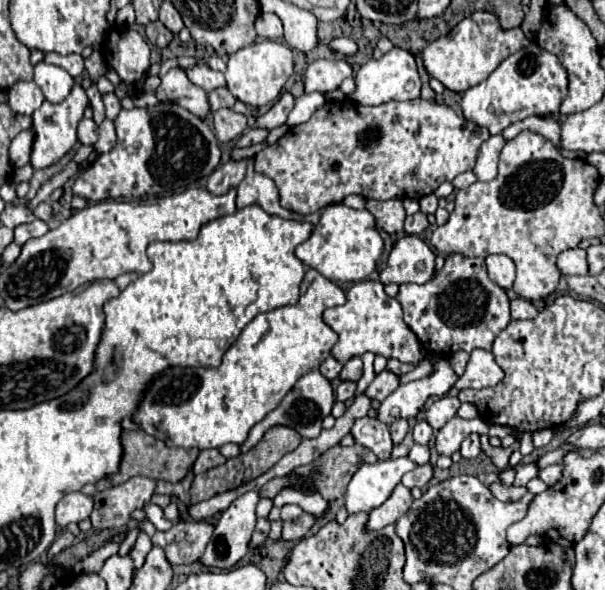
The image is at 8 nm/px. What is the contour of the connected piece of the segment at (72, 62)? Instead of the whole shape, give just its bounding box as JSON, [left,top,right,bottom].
[45,54,83,78]

